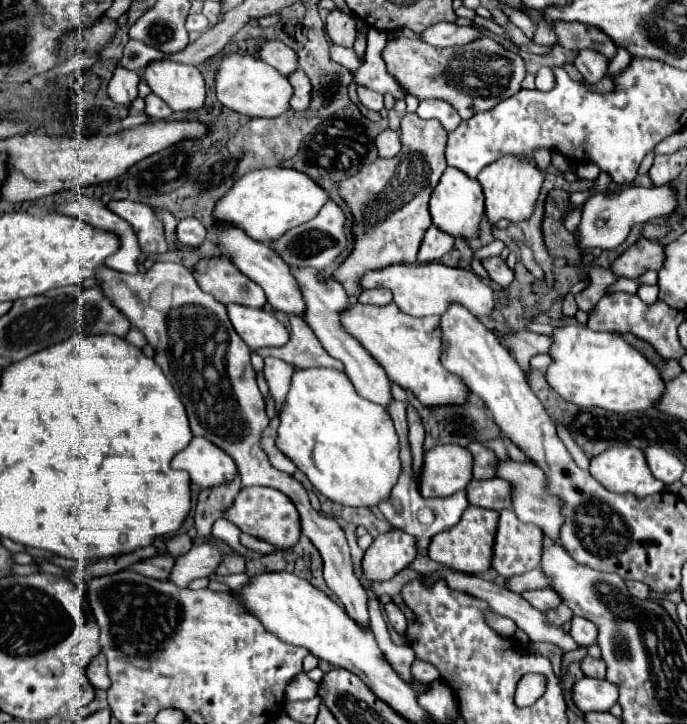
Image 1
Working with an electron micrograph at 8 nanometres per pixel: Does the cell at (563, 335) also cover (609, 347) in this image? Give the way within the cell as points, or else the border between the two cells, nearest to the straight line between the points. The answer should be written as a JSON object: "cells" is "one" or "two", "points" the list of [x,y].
{"cells":"one","points":[[570,358],[595,362]]}

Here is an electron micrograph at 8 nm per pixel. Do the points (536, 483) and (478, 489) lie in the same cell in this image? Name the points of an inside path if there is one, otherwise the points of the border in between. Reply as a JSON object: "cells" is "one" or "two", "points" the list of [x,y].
{"cells":"two","points":[[495,477],[502,480],[507,480],[508,486],[510,486],[511,489],[511,509]]}

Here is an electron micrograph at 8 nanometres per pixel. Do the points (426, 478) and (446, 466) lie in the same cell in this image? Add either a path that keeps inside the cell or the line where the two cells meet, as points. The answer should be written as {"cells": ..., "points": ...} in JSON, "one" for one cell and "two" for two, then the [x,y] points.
{"cells":"one","points":[[434,468]]}

